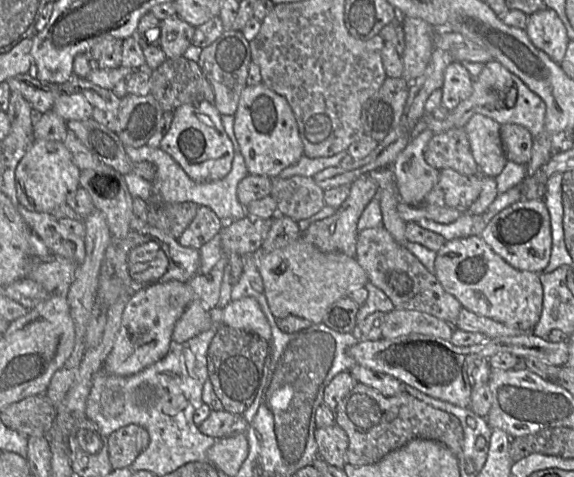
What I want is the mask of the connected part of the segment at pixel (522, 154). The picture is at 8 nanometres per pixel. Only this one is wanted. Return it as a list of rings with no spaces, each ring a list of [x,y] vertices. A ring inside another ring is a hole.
[[[508,123],[501,125],[500,137],[507,159],[517,164],[528,165],[535,139],[531,132],[522,125]]]

